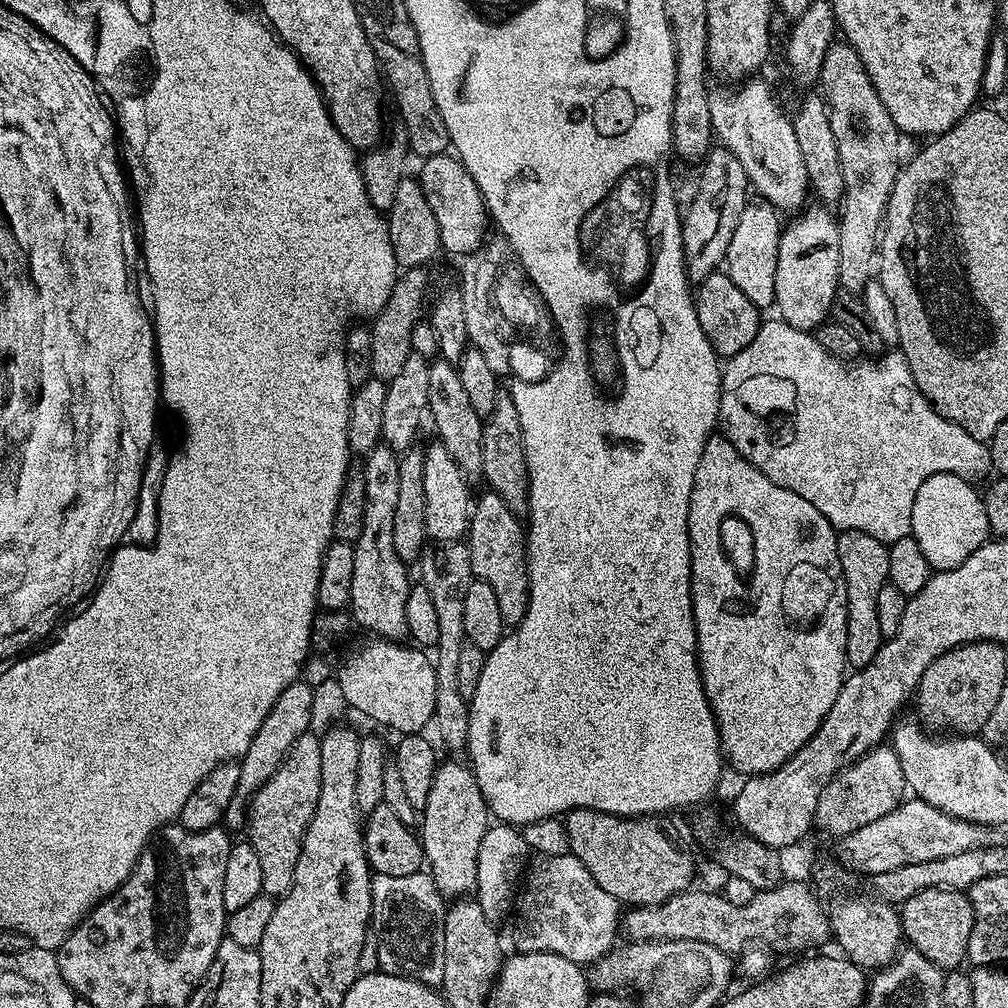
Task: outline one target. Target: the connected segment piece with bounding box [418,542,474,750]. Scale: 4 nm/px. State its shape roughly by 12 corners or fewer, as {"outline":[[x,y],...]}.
{"outline":[[437,543],[418,561],[438,617],[434,649],[439,743],[467,749],[470,710],[458,690],[468,545]]}

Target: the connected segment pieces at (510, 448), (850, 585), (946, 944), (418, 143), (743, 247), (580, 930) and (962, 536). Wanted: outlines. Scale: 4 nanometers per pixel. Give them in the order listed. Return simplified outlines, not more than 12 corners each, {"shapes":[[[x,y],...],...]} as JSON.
{"shapes":[[[512,393],[484,420],[482,480],[517,514],[528,467]],[[862,530],[836,538],[846,582],[847,667],[874,662],[886,637],[878,593],[888,545]],[[927,888],[899,909],[903,939],[941,970],[965,963],[974,910]],[[368,41],[404,119],[411,155],[445,155],[446,122],[422,54]],[[744,205],[726,274],[757,308],[775,303],[779,213]],[[576,856],[539,857],[514,904],[516,952],[591,966],[622,905]],[[943,472],[914,496],[912,536],[933,571],[991,535],[971,481]]]}

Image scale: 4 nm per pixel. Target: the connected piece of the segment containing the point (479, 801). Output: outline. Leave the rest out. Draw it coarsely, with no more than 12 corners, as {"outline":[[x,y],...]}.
{"outline":[[443,761],[418,828],[441,896],[475,893],[490,827],[471,767]]}

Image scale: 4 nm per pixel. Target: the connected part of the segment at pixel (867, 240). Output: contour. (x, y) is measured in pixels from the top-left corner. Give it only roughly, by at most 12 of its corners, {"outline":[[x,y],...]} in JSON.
{"outline":[[846,42],[818,81],[845,180],[840,288],[874,279],[902,133]]}

